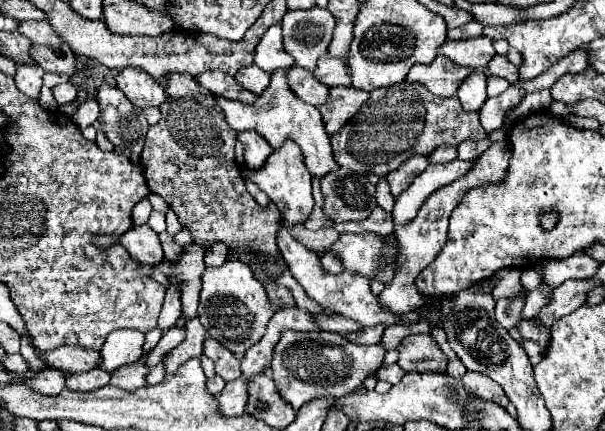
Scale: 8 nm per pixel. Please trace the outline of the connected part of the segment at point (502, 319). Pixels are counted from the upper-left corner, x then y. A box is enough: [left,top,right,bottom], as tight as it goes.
[495,295,525,331]

